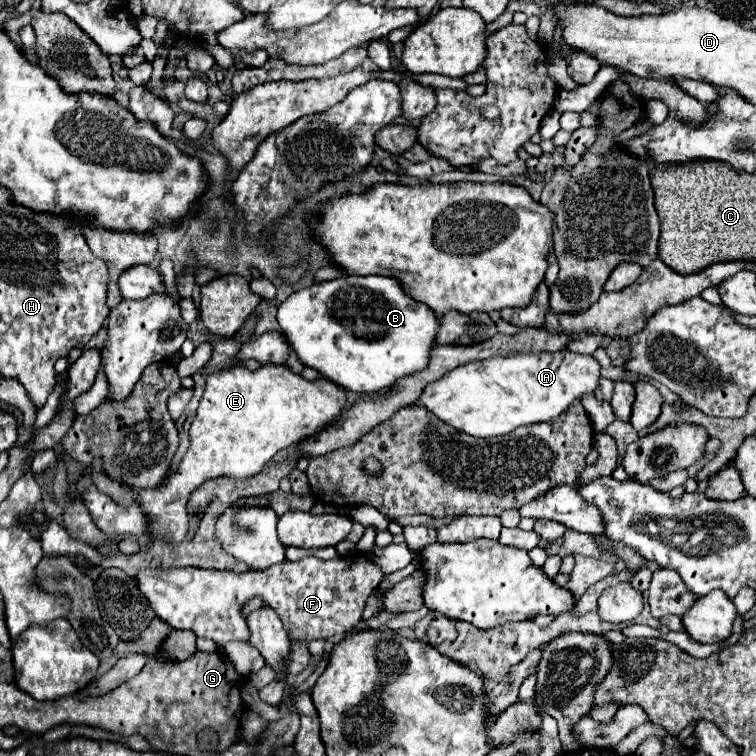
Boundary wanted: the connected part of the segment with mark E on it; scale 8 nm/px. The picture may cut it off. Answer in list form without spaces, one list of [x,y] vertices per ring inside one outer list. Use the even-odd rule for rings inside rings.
[[[243,365],[233,367],[231,371],[215,371],[207,377],[205,393],[201,397],[195,421],[189,429],[189,449],[181,459],[175,471],[165,475],[165,481],[157,487],[137,491],[137,487],[125,481],[113,481],[103,469],[103,457],[95,457],[89,469],[79,475],[73,483],[73,499],[67,495],[63,505],[63,527],[69,537],[81,543],[87,543],[93,549],[101,549],[107,543],[119,543],[121,539],[109,537],[93,523],[85,503],[83,491],[91,485],[107,493],[121,507],[137,505],[147,515],[149,535],[155,541],[165,541],[171,547],[177,547],[185,541],[189,531],[187,501],[191,493],[209,479],[229,477],[235,481],[247,481],[259,475],[279,451],[301,443],[303,439],[315,435],[321,427],[331,423],[341,407],[345,405],[345,391],[329,379],[305,379],[299,373],[293,373],[287,365],[261,365],[251,371]]]

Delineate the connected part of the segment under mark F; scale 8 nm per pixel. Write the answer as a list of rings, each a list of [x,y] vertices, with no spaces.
[[[355,551],[353,555],[337,557],[331,561],[323,561],[317,557],[303,557],[301,561],[295,561],[295,563],[285,561],[263,571],[243,571],[243,573],[199,569],[199,567],[185,567],[185,569],[175,567],[175,569],[157,569],[157,571],[145,569],[137,575],[137,581],[139,581],[141,593],[149,599],[159,619],[169,623],[173,629],[189,629],[197,637],[211,639],[221,647],[229,641],[249,643],[251,631],[247,623],[247,613],[243,613],[243,605],[253,597],[261,597],[265,607],[277,611],[291,641],[301,641],[301,643],[311,643],[315,639],[327,641],[333,635],[349,633],[349,629],[353,629],[361,621],[365,603],[369,595],[379,587],[383,577],[385,573],[379,569],[379,565],[375,565],[367,555]]]

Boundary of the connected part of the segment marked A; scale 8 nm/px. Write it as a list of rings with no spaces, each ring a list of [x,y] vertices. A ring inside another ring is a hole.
[[[513,351],[493,359],[461,365],[423,389],[417,403],[433,411],[459,431],[473,437],[497,437],[517,427],[535,423],[553,423],[575,401],[595,393],[601,381],[601,363],[593,355],[561,351]]]

